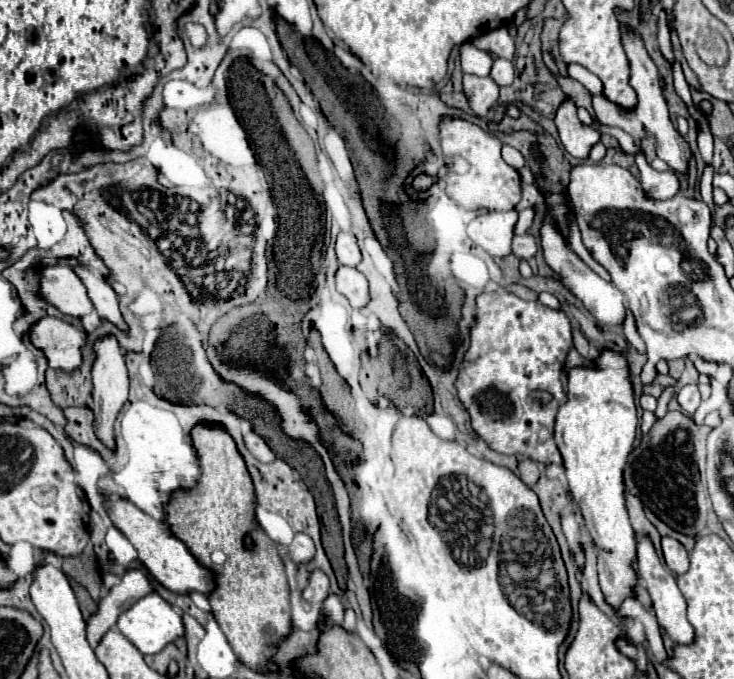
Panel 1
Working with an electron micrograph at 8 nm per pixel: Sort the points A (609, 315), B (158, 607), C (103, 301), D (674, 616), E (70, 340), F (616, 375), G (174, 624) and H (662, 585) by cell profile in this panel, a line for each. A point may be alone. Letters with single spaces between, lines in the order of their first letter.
A
B G
C
D H
E
F

